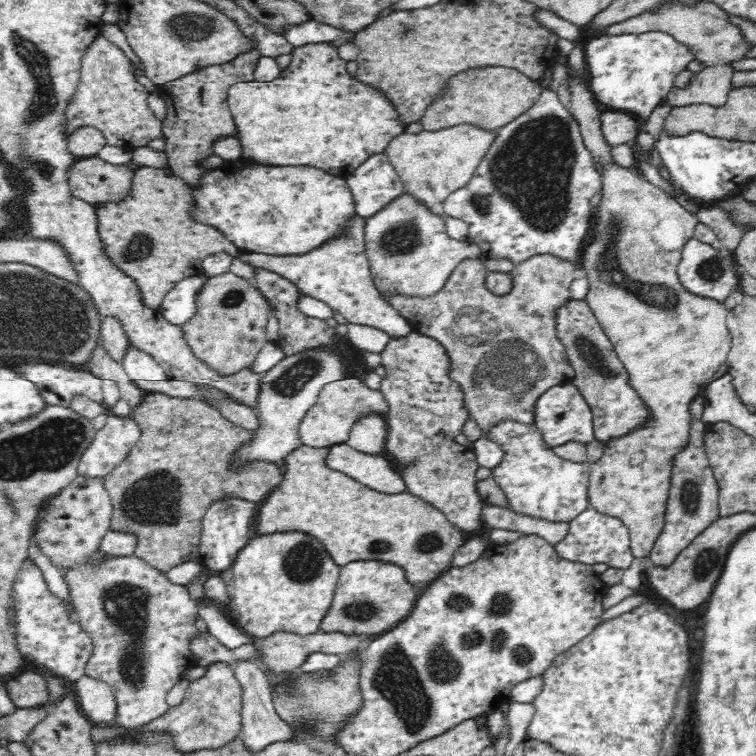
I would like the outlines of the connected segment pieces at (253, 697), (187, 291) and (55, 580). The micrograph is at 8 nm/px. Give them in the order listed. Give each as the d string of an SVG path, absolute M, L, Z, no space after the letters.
M236 660L234 672L242 684L242 740L244 746L252 752L258 752L274 742L284 742L294 736L294 730L278 716L278 710L272 704L270 696L270 678L264 674L264 668L254 660Z
M196 276L196 278L182 280L170 294L166 294L162 306L158 308L160 316L172 326L182 326L188 318L194 316L196 312L194 298L206 280L208 276Z
M30 538L28 556L42 570L42 576L46 580L46 586L48 586L50 596L54 596L58 602L72 604L72 594L70 594L68 582L64 580L64 570L60 570L58 566L54 566L46 556L42 556L42 552L38 552L38 548L34 544L34 538Z

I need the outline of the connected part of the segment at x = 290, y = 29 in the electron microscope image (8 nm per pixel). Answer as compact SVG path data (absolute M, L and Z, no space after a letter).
M306 22L306 24L288 24L284 30L284 38L296 46L318 44L318 42L332 42L338 46L340 40L354 40L356 32L342 32L322 22Z

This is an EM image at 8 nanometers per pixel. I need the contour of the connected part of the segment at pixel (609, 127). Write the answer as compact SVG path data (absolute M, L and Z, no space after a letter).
M604 112L600 114L602 122L602 134L604 140L610 146L620 146L620 144L634 144L636 136L640 134L642 122L636 120L630 114L620 114L620 112Z

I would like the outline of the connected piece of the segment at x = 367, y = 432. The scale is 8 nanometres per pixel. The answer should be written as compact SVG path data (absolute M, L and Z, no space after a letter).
M382 414L360 418L348 438L348 446L356 452L370 454L370 456L386 456L386 436L388 436L388 422Z

